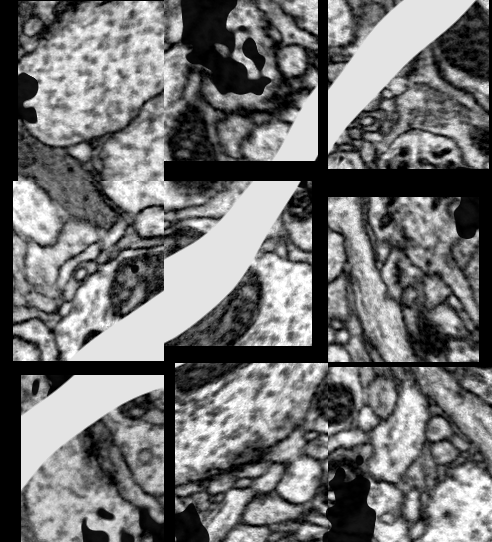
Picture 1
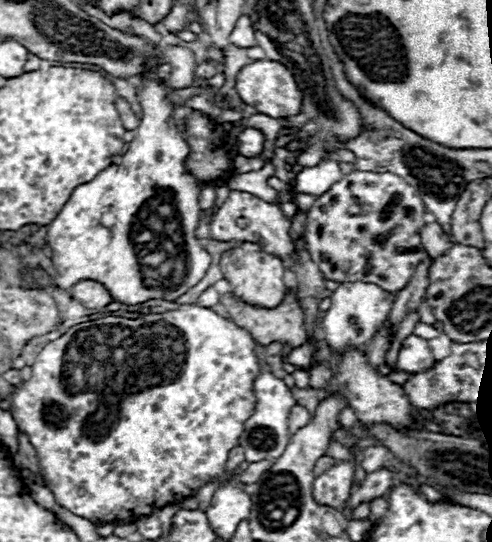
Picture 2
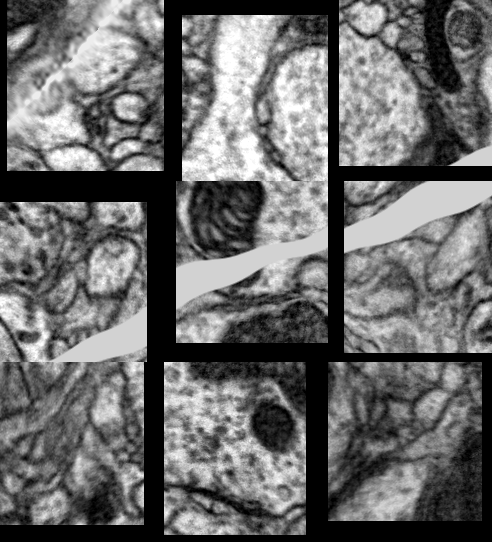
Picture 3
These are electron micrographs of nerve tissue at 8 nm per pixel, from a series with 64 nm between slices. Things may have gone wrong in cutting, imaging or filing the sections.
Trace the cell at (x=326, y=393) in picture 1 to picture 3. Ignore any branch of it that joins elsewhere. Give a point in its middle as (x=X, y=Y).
(x=106, y=413)

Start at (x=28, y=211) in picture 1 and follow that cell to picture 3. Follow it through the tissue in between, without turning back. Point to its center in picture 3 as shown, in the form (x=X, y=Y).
(x=464, y=249)

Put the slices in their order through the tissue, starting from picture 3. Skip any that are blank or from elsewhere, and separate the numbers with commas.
3, 2, 1

